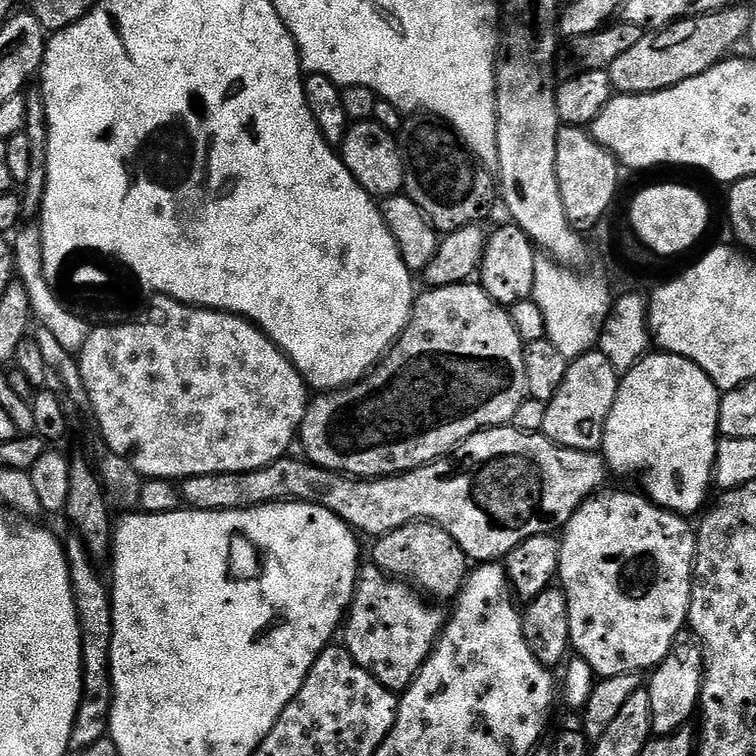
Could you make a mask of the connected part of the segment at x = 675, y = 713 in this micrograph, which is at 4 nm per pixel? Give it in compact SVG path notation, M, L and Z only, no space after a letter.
M677 641L671 651L666 654L662 663L651 669L652 681L647 681L646 691L650 698L650 718L652 719L652 732L656 736L670 736L689 723L688 719L697 715L700 707L700 683L704 681L704 654L703 647L695 641Z

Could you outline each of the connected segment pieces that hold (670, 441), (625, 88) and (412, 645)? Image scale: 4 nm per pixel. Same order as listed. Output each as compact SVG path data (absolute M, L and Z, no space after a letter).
M659 350L644 356L629 372L623 373L620 385L618 386L618 394L614 398L614 406L610 410L610 418L606 418L606 430L604 431L604 443L602 445L602 455L605 464L608 465L613 473L621 472L624 476L640 476L641 482L644 483L643 495L651 500L652 503L657 504L659 508L678 512L685 518L691 517L691 512L697 511L696 513L699 513L705 507L704 499L708 496L708 487L711 489L714 484L712 467L716 461L716 441L720 430L721 395L722 393L716 387L716 383L701 368L694 366L694 362Z
M738 2L732 8L711 12L709 16L691 16L685 20L678 20L666 28L661 28L658 32L641 35L640 40L631 50L626 50L626 54L620 55L607 68L606 71L610 74L613 89L622 96L645 96L651 92L661 92L667 88L673 88L678 86L678 82L686 82L686 78L694 78L698 74L710 70L731 53L728 51L739 40L741 43L747 37L750 18L753 14L753 9L743 8L743 3Z
M368 562L361 567L356 596L342 625L342 644L354 662L397 694L410 686L420 667L428 661L446 623L445 613L440 613L435 603L420 599L424 598L417 589L386 575Z

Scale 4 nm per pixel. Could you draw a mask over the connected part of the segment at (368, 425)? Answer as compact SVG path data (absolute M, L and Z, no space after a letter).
M469 282L454 286L442 286L441 288L428 288L421 296L419 293L415 297L408 325L402 330L400 337L393 342L380 363L368 375L363 376L357 384L350 384L346 388L338 389L337 392L325 392L317 395L309 403L306 414L300 423L299 447L304 447L305 454L303 453L303 455L320 468L331 472L342 472L345 476L357 478L397 476L399 472L409 472L412 468L422 467L423 464L433 464L435 460L440 460L443 456L453 452L459 444L473 436L475 432L482 432L485 428L499 428L515 421L518 406L522 406L522 402L528 396L524 345L518 330L514 330L514 324L508 317L508 308L494 302L490 298L490 294L486 294L486 290L481 288L479 283Z

